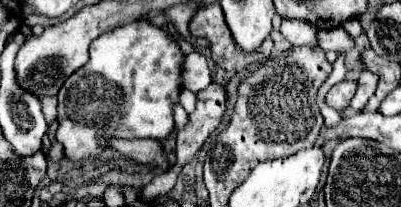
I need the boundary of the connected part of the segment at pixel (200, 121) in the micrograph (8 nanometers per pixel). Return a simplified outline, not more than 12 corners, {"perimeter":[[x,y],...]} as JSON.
{"perimeter":[[227,87],[197,93],[197,109],[177,133],[177,169],[219,127]]}

